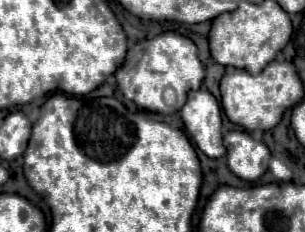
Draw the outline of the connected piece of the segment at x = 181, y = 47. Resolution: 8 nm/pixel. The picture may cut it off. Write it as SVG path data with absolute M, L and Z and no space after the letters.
M174 31L162 33L150 41L136 43L122 67L116 71L118 89L126 99L134 101L140 109L148 109L162 115L172 115L182 109L188 91L200 89L204 79L204 66L198 59L196 45Z

